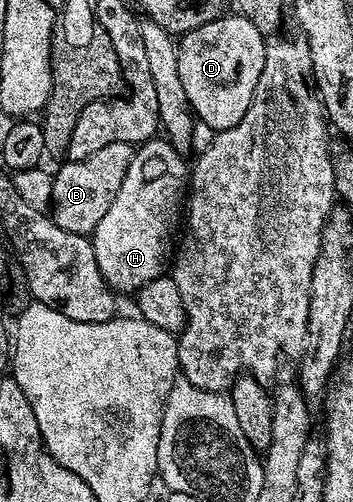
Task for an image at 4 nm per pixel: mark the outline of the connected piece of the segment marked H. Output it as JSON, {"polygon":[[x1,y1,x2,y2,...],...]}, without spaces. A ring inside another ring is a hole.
{"polygon":[[168,140,144,141,136,148,129,163,129,171,125,171,125,183,121,183,117,199,109,203,109,211,105,211,101,223,97,223,94,233,90,234,93,255,97,255,97,267,101,267,105,283,116,294,134,295,141,287,145,287,145,283,168,272,173,261,173,246,177,241,175,232,181,229,181,214,185,209,185,194,189,189,189,165,183,161,184,158]]}

